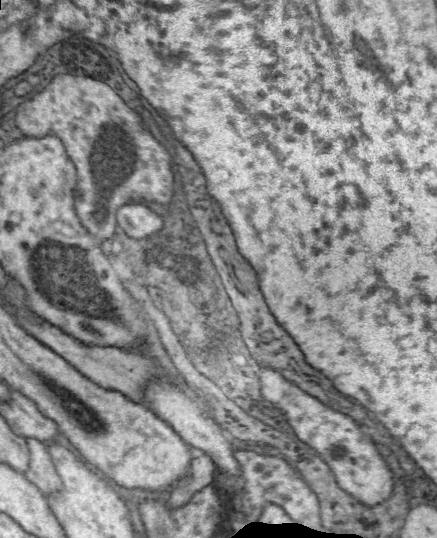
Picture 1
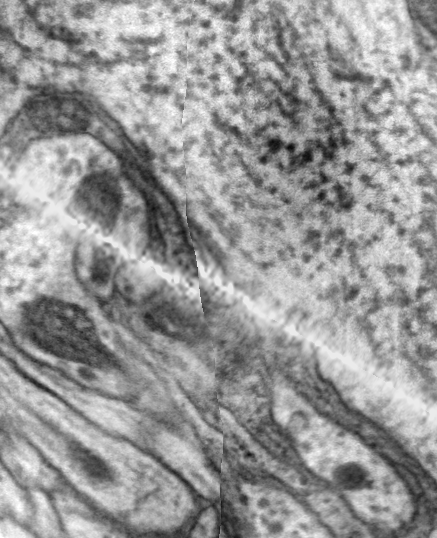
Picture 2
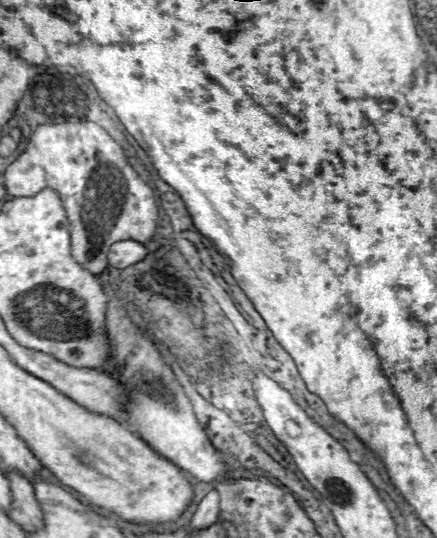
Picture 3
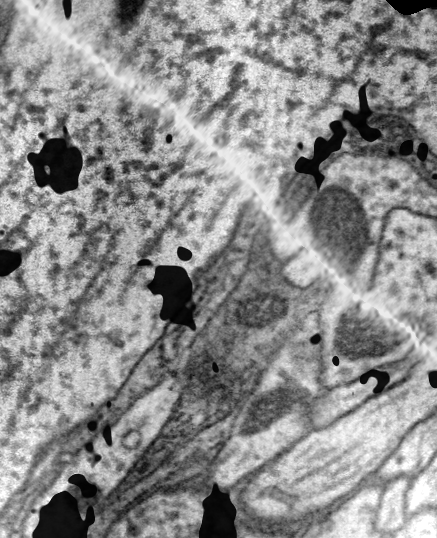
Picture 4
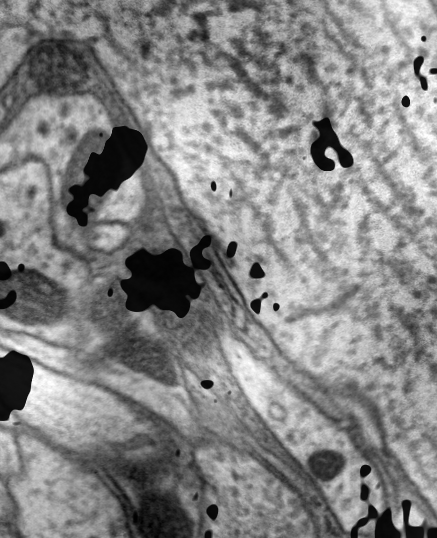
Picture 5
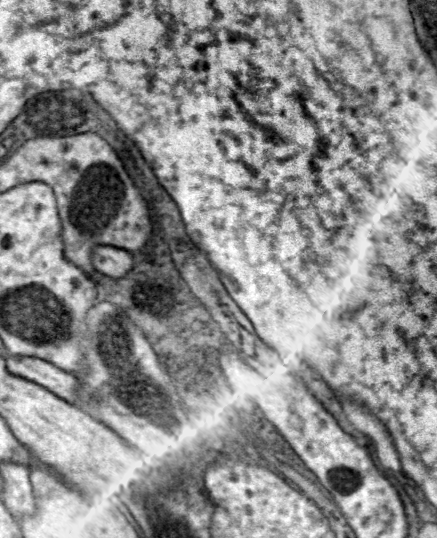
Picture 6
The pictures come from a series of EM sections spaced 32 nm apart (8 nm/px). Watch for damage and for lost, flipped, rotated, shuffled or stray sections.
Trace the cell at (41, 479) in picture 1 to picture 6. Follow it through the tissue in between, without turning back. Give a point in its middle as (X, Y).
(17, 490)

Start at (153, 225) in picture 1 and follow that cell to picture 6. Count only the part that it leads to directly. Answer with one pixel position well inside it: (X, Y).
(112, 261)

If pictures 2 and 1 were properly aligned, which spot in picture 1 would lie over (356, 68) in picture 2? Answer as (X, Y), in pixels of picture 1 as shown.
(378, 58)

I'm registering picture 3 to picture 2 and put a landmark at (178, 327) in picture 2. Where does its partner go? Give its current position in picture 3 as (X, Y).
(163, 288)

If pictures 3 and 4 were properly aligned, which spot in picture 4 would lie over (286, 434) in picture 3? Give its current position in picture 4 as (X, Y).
(138, 445)

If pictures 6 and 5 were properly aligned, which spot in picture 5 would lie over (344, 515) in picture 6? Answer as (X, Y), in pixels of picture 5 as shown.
(325, 500)

